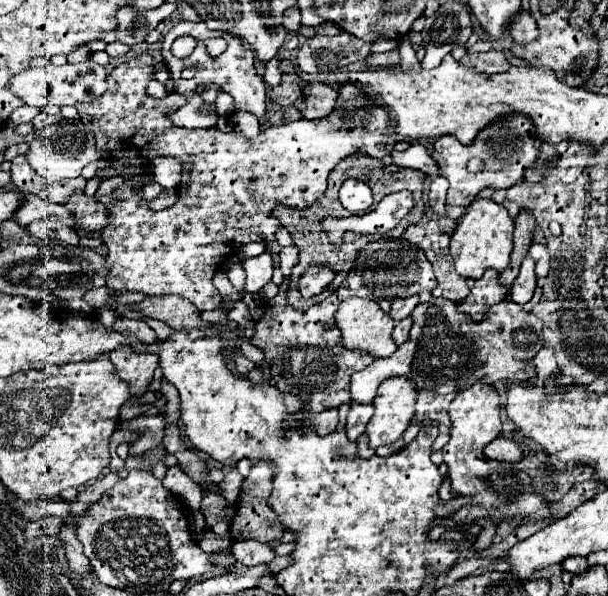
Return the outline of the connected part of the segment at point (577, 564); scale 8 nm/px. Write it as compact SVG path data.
M572 556L572 558L566 558L564 562L562 562L562 568L564 570L568 570L568 572L572 572L572 574L576 574L576 572L586 572L586 568L588 568L588 564L586 564L586 560L580 556Z

